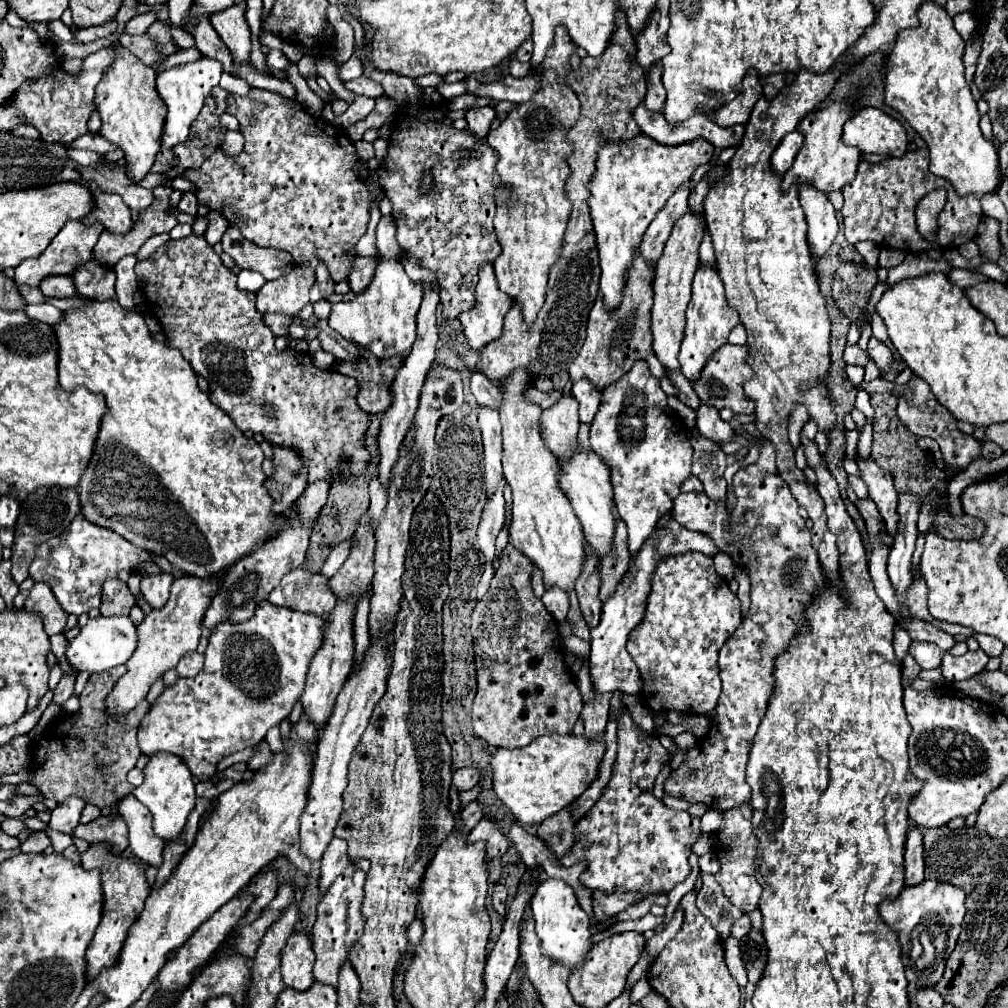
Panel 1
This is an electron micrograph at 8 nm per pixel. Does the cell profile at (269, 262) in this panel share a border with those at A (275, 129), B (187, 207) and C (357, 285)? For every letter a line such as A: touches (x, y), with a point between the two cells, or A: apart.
A: touches (262, 246)
B: apart
C: apart

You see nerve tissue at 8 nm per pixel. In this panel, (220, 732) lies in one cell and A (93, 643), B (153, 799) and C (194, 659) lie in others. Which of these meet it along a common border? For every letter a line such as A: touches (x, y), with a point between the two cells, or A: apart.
A: apart
B: touches (177, 757)
C: touches (198, 671)

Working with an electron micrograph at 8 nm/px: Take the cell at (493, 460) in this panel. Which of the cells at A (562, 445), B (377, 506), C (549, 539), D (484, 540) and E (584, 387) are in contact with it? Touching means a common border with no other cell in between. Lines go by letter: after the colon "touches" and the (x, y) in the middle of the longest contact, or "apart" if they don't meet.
A: apart
B: apart
C: touches (501, 443)
D: touches (497, 487)
E: apart

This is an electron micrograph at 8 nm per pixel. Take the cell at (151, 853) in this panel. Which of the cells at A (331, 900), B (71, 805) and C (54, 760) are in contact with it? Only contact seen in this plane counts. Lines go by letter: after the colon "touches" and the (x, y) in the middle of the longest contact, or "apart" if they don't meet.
A: apart
B: apart
C: touches (120, 799)

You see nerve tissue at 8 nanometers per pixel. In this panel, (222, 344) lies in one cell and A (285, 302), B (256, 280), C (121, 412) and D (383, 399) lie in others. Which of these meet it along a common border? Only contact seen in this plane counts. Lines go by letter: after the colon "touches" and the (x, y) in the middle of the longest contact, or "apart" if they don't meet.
A: touches (256, 305)
B: touches (241, 288)
C: touches (225, 413)
D: touches (357, 388)

